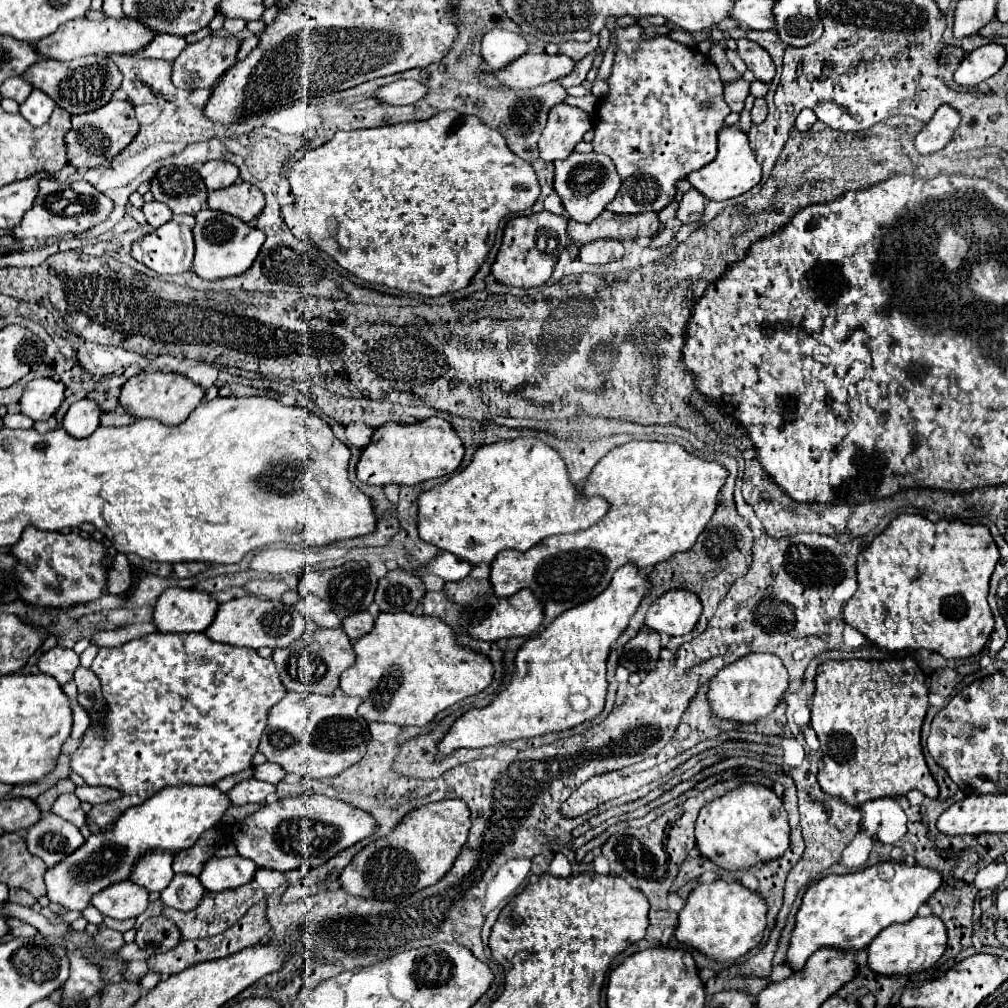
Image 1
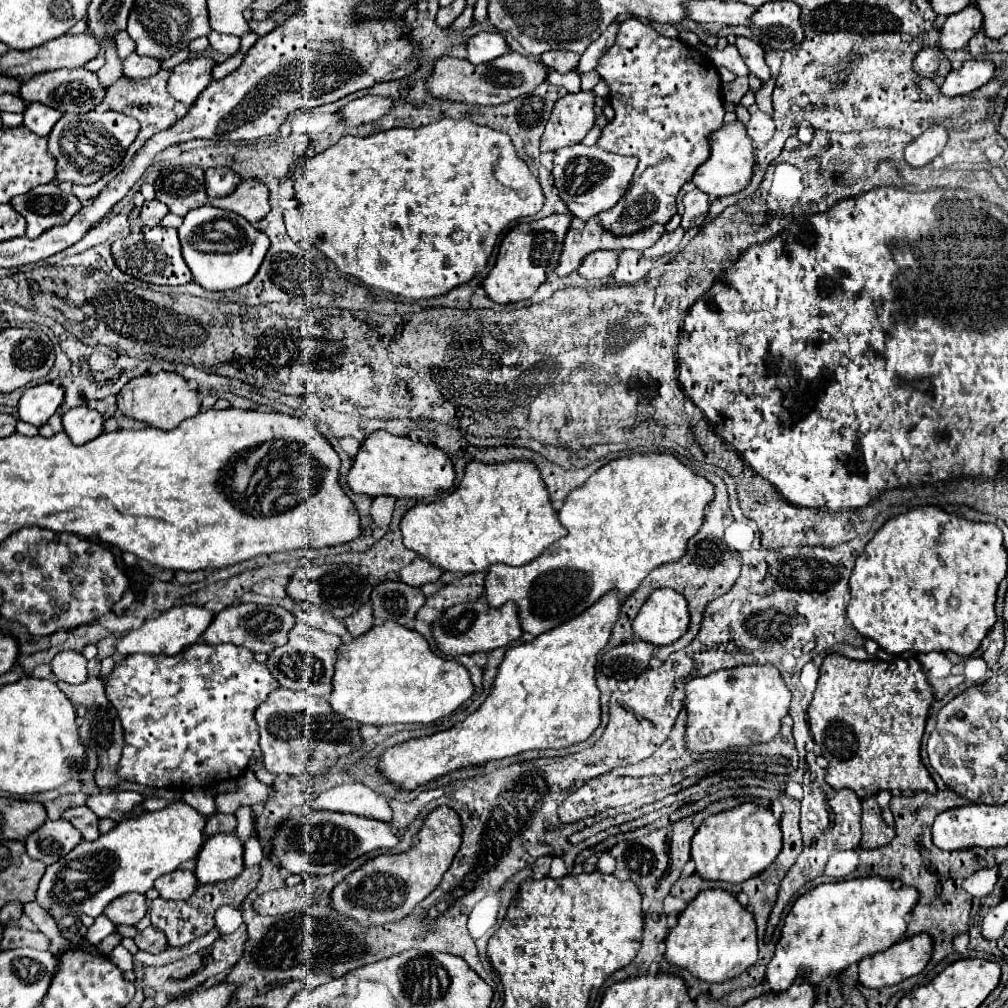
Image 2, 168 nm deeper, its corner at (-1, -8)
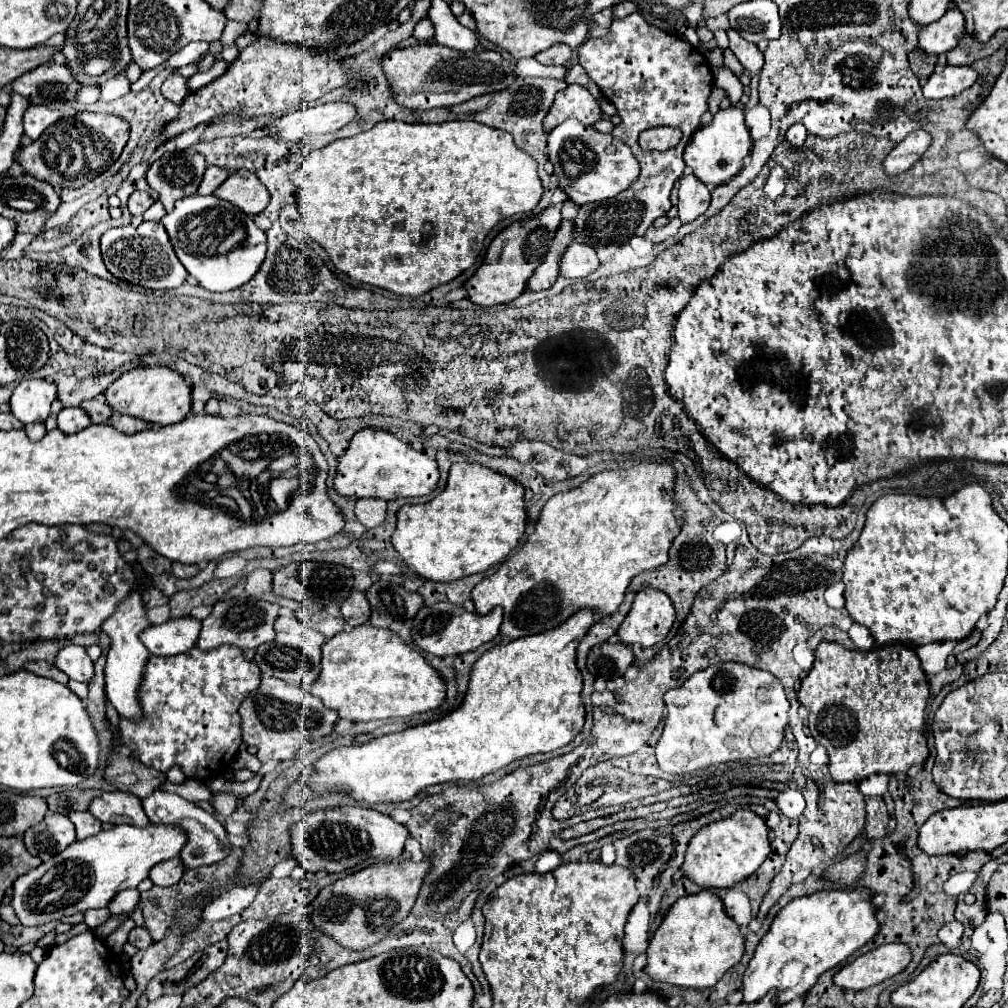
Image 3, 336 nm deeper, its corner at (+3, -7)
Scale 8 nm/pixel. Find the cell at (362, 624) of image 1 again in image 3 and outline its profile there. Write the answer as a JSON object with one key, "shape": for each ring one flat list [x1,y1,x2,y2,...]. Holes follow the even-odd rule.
{"shape":[[356,589,350,591,350,595,344,599,340,611,342,611,344,621,352,627,364,625,370,619,370,603,368,603,366,595,362,591,356,591]]}

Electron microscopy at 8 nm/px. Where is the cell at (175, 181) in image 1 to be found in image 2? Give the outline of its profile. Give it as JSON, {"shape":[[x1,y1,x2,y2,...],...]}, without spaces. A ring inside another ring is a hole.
{"shape":[[200,168,164,170,154,182,156,200,164,202,172,214,184,216,190,208,208,204,204,188,204,172]]}

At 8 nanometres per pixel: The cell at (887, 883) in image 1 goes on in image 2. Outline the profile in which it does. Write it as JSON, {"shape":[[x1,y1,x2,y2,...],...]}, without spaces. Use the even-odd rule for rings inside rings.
{"shape":[[866,876,820,884,802,894,788,912,776,954,766,968,766,984,772,992,788,990,798,974,818,984,830,974,858,964,864,956,882,952,904,938,906,916,918,904,918,892,912,886,894,888,892,880]]}

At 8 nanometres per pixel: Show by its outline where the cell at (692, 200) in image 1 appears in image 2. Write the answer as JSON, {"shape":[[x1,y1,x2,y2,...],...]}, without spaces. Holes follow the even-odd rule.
{"shape":[[694,188,684,196,684,214,682,214,682,228,690,230,694,226,702,226,708,214,708,196]]}

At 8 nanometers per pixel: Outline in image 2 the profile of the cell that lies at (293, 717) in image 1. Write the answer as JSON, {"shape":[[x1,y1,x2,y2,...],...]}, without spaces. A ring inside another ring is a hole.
{"shape":[[278,688,270,694,270,698,258,706,256,722,260,728,260,748,264,768,276,776,322,776,336,762,360,750,360,724,338,716,326,698,308,696,306,692,292,692,286,688]]}

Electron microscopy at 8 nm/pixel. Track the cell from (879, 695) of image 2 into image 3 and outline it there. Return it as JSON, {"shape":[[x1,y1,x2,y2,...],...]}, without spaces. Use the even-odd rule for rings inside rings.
{"shape":[[822,641,816,651,812,669,802,677,798,689,798,701,810,711,808,727,812,737,826,747,830,755,830,775,838,783,856,781,874,773,908,773,912,765,924,765,928,759,928,747,924,737,924,709,928,705,930,689,926,675,920,667,920,659,910,645,894,643,876,647,870,651,846,649,832,641]]}

